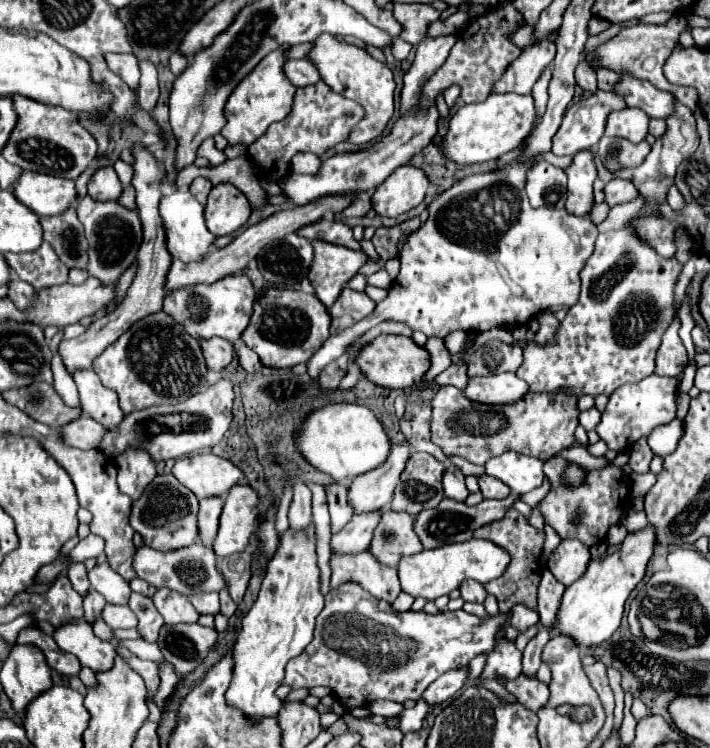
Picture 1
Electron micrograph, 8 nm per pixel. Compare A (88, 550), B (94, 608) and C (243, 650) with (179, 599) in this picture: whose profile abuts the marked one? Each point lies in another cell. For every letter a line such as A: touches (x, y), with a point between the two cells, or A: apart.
A: apart
B: apart
C: apart

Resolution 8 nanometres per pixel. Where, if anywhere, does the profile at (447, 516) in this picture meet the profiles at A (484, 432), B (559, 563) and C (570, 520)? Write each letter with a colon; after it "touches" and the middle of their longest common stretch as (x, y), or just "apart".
A: apart
B: apart
C: apart

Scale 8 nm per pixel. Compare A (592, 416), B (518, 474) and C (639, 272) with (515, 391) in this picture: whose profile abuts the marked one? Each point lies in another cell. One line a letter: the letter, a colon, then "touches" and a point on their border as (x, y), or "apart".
A: apart
B: apart
C: touches (523, 380)

